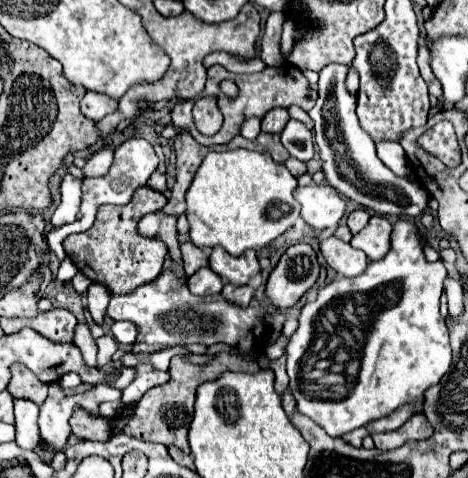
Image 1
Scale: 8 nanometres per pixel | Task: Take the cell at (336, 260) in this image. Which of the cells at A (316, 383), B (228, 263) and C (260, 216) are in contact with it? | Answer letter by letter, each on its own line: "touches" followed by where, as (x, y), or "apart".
A: touches (356, 275)
B: apart
C: apart

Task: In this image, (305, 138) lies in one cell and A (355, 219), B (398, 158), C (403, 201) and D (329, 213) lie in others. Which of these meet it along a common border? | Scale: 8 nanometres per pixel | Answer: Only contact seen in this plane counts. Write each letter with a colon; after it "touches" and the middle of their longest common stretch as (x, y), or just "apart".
A: apart
B: apart
C: touches (314, 141)
D: apart

